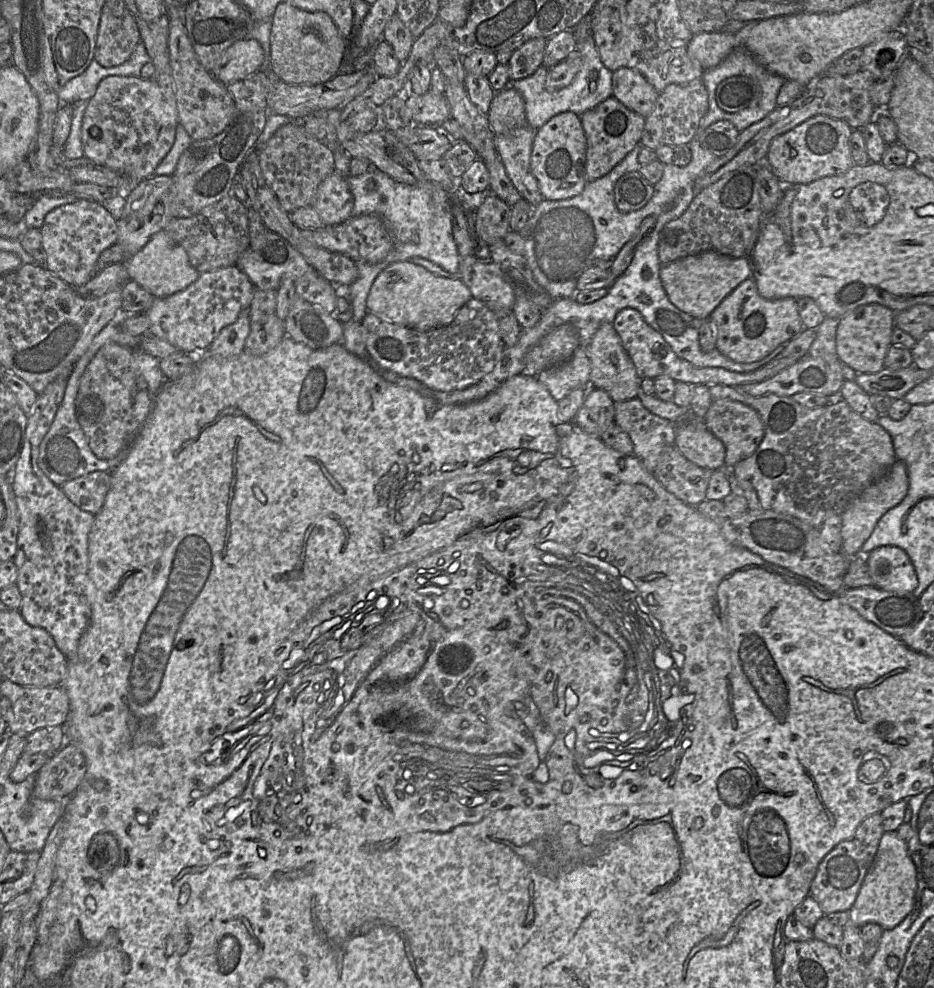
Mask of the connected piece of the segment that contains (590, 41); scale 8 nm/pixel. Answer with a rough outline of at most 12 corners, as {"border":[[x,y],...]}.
{"border":[[592,33],[577,43],[582,68],[554,92],[550,69],[507,83],[538,130],[563,112],[581,116],[613,96],[613,72]]}

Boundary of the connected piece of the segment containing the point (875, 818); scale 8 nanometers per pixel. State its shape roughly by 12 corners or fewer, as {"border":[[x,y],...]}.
{"border":[[881,814],[819,863],[809,895],[851,909],[884,832]]}

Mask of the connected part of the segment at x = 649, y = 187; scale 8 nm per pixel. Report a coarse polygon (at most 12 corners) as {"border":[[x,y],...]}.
{"border":[[639,170],[623,175],[614,187],[622,213],[642,209],[653,194]]}

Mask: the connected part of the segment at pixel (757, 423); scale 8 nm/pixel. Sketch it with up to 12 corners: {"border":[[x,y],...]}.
{"border":[[712,400],[705,427],[725,446],[725,466],[752,455],[764,425],[752,407]]}

